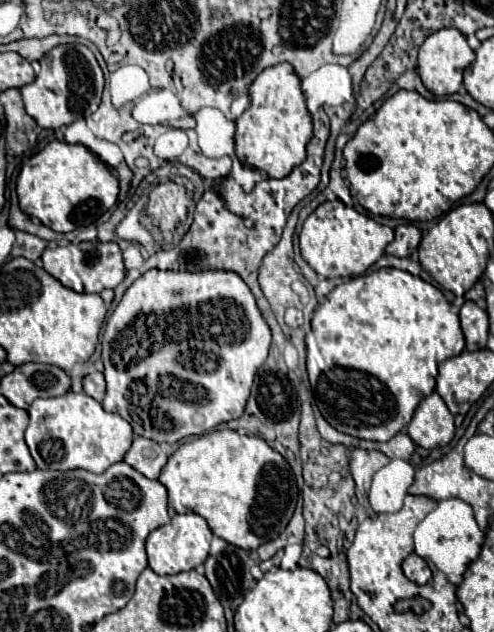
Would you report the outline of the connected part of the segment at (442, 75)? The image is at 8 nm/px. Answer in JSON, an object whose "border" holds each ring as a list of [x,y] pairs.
{"border":[[[443,28],[431,34],[419,48],[419,64],[417,72],[425,84],[425,88],[435,96],[455,94],[463,84],[463,70],[475,60],[475,52],[469,48],[467,38],[455,28]]]}

